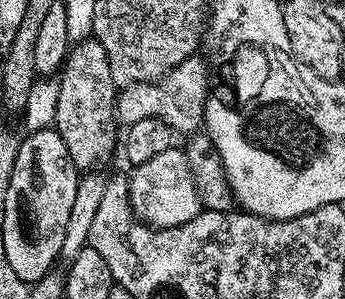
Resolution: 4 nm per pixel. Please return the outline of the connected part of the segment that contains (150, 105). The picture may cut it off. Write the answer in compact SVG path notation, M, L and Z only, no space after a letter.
M194 55L182 62L172 72L167 72L163 80L150 84L130 84L119 89L116 98L116 119L127 126L142 122L142 118L158 118L172 127L173 133L196 134L204 122L204 103L208 100L208 68Z

